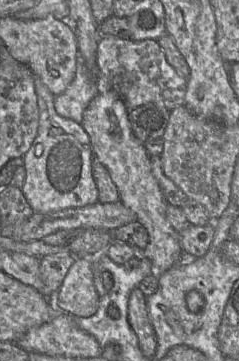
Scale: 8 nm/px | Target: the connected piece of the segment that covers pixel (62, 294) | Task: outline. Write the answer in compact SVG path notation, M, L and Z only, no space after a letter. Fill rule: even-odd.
M76 258L53 298L58 311L74 318L91 317L98 310L92 258Z

